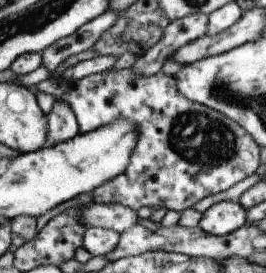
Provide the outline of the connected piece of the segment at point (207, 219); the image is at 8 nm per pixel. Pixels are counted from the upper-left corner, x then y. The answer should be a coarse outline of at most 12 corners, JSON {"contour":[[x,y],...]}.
{"contour":[[220,201],[202,212],[198,226],[224,236],[246,223],[239,202]]}

